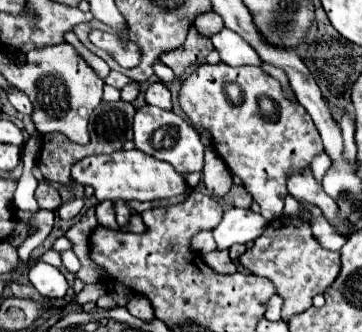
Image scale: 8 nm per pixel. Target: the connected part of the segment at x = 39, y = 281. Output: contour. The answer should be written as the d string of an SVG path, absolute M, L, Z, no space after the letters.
M37 262L31 266L29 280L37 288L37 292L47 298L63 298L69 290L69 284L59 268L45 262Z

